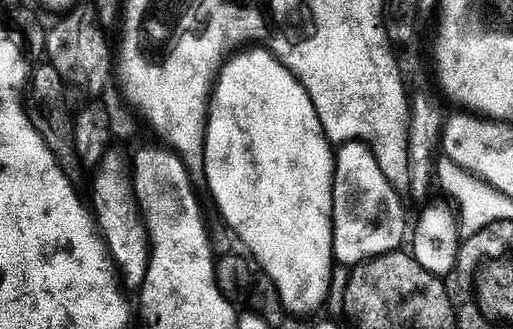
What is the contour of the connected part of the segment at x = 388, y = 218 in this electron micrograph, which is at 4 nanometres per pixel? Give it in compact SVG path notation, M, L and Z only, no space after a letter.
M345 142L334 151L335 187L333 188L333 212L331 213L331 253L334 261L344 268L350 268L356 262L367 258L376 258L390 250L400 249L404 245L403 233L409 230L409 220L403 215L404 199L397 193L378 167L374 152L364 142Z

